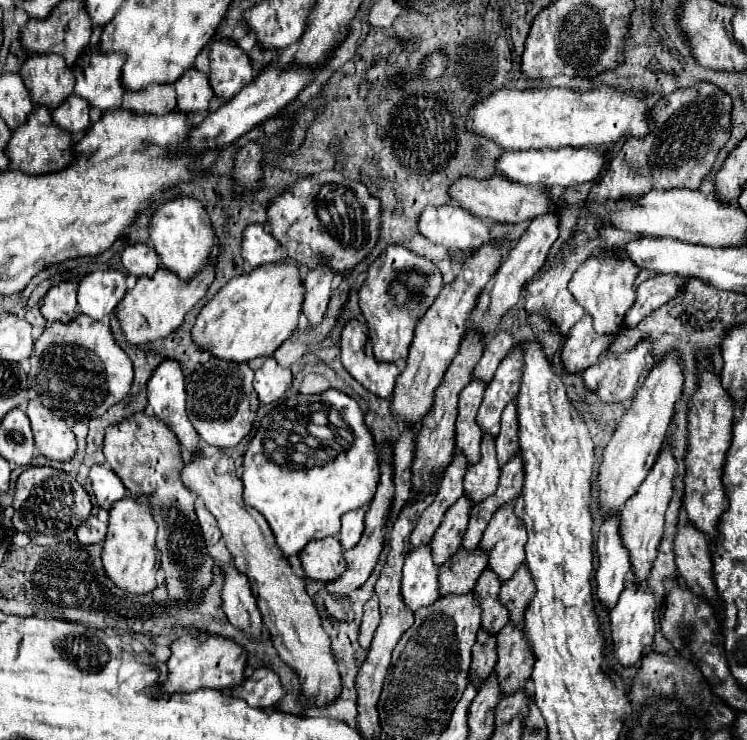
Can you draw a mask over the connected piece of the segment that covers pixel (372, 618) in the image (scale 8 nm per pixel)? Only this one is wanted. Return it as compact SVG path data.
M372 596L368 602L366 602L366 608L364 608L364 620L362 620L362 626L360 626L360 644L364 650L370 648L372 644L372 638L374 638L374 632L380 624L380 608L378 608L378 598Z

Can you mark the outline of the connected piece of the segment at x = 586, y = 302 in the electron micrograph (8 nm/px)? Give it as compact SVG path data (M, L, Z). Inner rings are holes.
M598 248L586 258L584 264L578 266L568 284L568 290L574 294L576 302L592 314L594 328L598 332L616 332L624 314L634 304L634 280L638 272L640 268L626 256L620 258L612 248Z

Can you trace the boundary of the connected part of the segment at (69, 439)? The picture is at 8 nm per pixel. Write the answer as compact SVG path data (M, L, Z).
M38 398L28 402L26 414L32 424L36 448L40 450L42 456L50 460L66 462L76 454L78 444L74 432L66 426L62 418L58 418L52 410L48 410Z

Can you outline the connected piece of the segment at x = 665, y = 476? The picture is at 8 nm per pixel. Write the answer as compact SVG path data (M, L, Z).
M666 444L654 466L650 468L646 480L640 484L638 492L624 504L620 518L622 518L622 536L624 536L624 546L630 552L630 562L632 562L632 572L634 576L638 576L638 580L646 580L646 576L650 574L658 544L662 540L662 526L664 526L664 514L666 508L670 504L670 498L674 494L674 478L678 474L678 466L676 466L676 458L672 454L672 446Z

